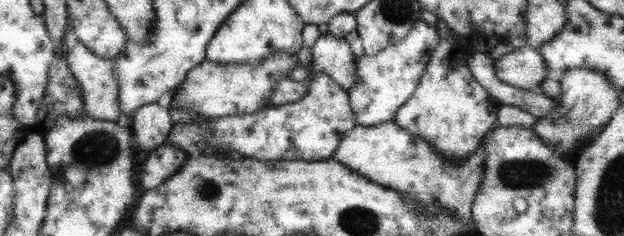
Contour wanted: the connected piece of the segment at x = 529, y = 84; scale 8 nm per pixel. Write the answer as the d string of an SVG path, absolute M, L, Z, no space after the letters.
M527 46L513 50L493 60L497 80L521 90L533 91L544 79L546 68L543 57Z

